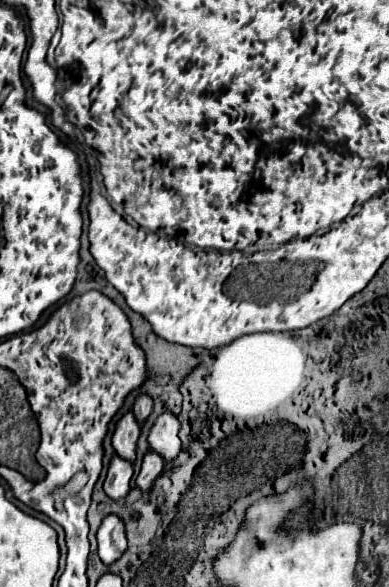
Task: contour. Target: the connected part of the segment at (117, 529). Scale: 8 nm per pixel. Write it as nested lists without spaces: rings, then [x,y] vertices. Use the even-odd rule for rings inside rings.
[[[108,514],[100,528],[98,528],[98,556],[106,566],[122,556],[126,550],[126,534],[124,534],[124,520],[116,514]]]

